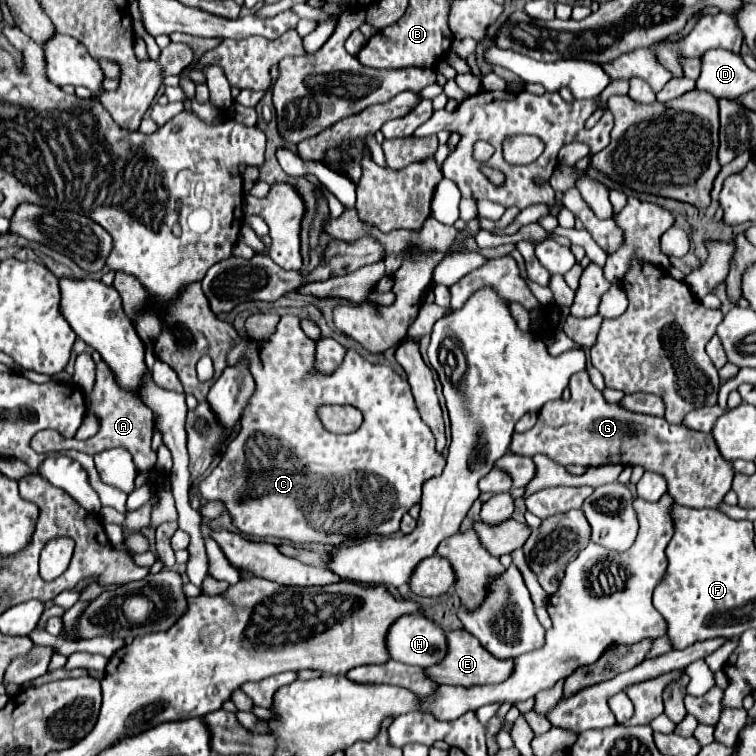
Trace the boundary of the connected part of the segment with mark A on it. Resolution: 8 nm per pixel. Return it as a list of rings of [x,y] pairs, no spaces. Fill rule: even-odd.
[[[96,363],[96,383],[92,389],[92,393],[86,397],[86,405],[98,419],[100,419],[100,431],[86,439],[86,441],[78,441],[78,439],[66,439],[62,435],[58,435],[58,431],[38,431],[32,441],[30,447],[34,451],[54,451],[54,449],[78,449],[84,453],[98,453],[110,447],[124,447],[130,451],[138,471],[148,471],[154,467],[156,463],[156,453],[150,449],[150,441],[152,441],[152,411],[138,401],[138,397],[122,391],[116,383],[114,383],[114,375],[110,375],[108,367],[104,363]]]

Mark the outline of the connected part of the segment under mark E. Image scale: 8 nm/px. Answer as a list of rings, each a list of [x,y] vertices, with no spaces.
[[[460,629],[460,631],[446,631],[446,657],[432,665],[426,667],[424,673],[430,681],[434,683],[450,683],[450,685],[492,685],[492,683],[500,683],[502,679],[506,679],[506,675],[510,675],[510,667],[512,661],[500,661],[494,659],[494,655],[490,655],[480,643],[478,639],[474,639],[474,635],[470,635],[468,631]]]

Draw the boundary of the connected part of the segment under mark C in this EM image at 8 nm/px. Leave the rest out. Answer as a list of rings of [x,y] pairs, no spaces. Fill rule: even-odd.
[[[284,315],[268,341],[242,337],[242,343],[230,351],[228,365],[234,365],[244,355],[256,381],[256,393],[250,397],[250,403],[242,413],[242,427],[238,435],[230,439],[222,461],[206,479],[190,487],[190,495],[226,503],[236,527],[242,533],[260,539],[274,537],[294,545],[322,543],[338,547],[352,539],[364,539],[370,533],[398,533],[402,515],[408,513],[414,503],[420,503],[422,483],[440,475],[446,465],[446,459],[434,447],[430,427],[426,427],[418,415],[408,381],[390,367],[368,363],[354,349],[348,349],[342,365],[332,375],[314,373],[314,341],[306,337],[296,315]],[[324,403],[358,407],[364,415],[362,425],[348,435],[326,431],[316,417],[318,405]]]

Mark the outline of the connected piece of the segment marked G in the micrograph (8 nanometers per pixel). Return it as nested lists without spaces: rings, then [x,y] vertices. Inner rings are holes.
[[[580,371],[570,377],[570,399],[568,401],[550,401],[538,413],[538,421],[532,429],[524,433],[514,433],[510,451],[516,455],[534,457],[536,453],[546,455],[554,463],[568,467],[568,465],[606,465],[606,463],[620,463],[620,465],[640,465],[646,471],[654,471],[662,475],[668,483],[668,493],[674,497],[678,505],[696,507],[696,509],[716,509],[724,501],[724,495],[730,491],[732,485],[732,465],[722,459],[714,439],[710,433],[690,431],[682,425],[672,425],[664,417],[644,415],[628,411],[620,407],[620,403],[608,403],[592,383],[586,371]]]

